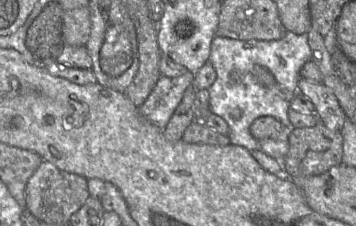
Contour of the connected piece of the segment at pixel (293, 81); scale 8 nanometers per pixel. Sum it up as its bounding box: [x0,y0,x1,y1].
[208,31,312,176]

